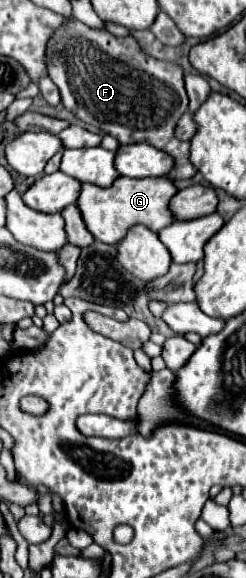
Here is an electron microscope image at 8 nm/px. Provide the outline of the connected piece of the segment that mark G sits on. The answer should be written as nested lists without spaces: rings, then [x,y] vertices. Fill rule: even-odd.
[[[117,177],[117,181],[107,189],[95,187],[91,183],[83,183],[81,195],[77,199],[77,207],[79,207],[85,227],[89,229],[91,235],[103,243],[115,245],[123,239],[123,233],[127,233],[127,229],[135,223],[143,223],[151,231],[159,231],[159,229],[171,225],[173,215],[171,215],[167,203],[175,195],[175,191],[177,191],[177,187],[167,177],[159,177],[159,179]]]

